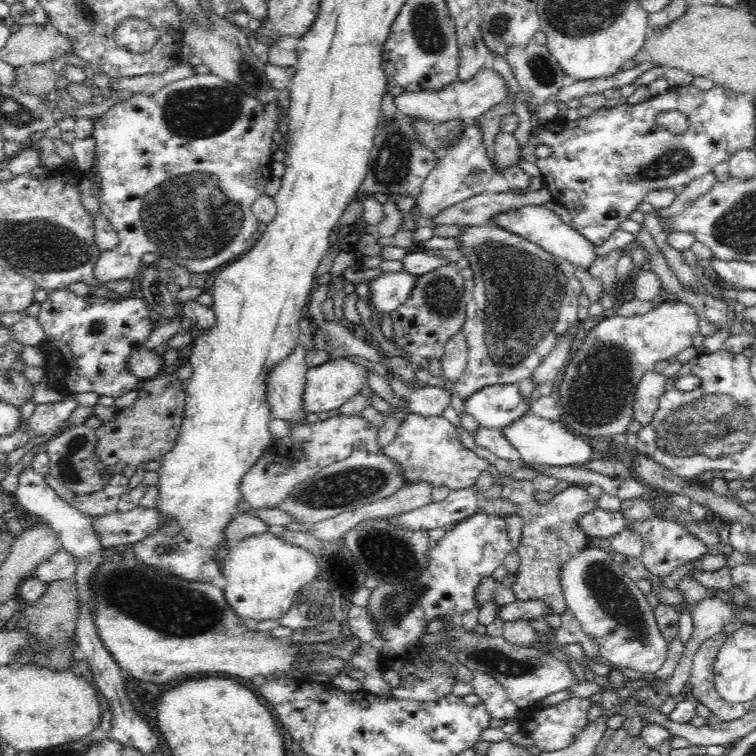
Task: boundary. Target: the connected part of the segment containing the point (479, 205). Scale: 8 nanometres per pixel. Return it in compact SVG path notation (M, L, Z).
M546 186L539 190L527 191L525 194L514 190L506 192L482 191L468 200L442 209L442 212L438 212L434 218L430 218L423 224L432 228L440 225L488 225L494 216L498 216L502 212L518 210L518 208L530 206L530 204L540 206L549 200L554 199Z

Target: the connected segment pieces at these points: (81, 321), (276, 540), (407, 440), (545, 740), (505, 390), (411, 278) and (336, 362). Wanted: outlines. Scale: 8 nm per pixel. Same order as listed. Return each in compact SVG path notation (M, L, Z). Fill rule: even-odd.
M68 289L52 291L41 304L37 320L45 333L44 342L39 347L46 354L44 367L50 387L66 394L97 393L116 399L140 386L142 380L130 372L126 360L133 350L143 348L145 340L157 327L155 322L158 320L139 294L113 300L102 296L76 296Z
M266 532L249 537L225 554L221 564L221 575L226 578L223 587L228 606L244 620L279 620L294 604L303 587L317 580L318 562L305 548L292 546L277 535Z
M410 413L398 427L392 442L382 448L382 453L399 466L407 484L430 482L434 487L445 486L452 491L468 490L489 463L474 453L471 444L462 443L457 427L445 417Z
M570 697L553 706L528 705L521 714L521 732L531 738L542 752L554 752L570 747L588 724L589 698Z
M496 384L478 390L464 401L466 413L473 416L479 426L503 429L522 418L533 406L530 398L524 398L518 384Z
M401 270L382 273L369 283L370 302L380 312L390 313L408 300L418 277Z
M338 357L328 360L320 366L309 368L306 373L306 386L304 388L304 411L305 414L318 414L340 408L346 400L359 394L359 391L368 386L367 375L370 371L358 365L346 357Z

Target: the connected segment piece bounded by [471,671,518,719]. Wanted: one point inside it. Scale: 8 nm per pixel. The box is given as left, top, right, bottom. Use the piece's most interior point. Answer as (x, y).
(498, 704)

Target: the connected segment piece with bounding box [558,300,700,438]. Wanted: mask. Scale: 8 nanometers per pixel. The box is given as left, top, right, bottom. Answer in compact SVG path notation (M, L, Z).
M657 300L654 310L648 314L632 317L614 316L602 320L590 330L586 340L573 353L570 362L565 366L565 373L560 385L560 418L559 423L568 430L586 438L609 436L627 432L628 423L634 419L633 403L638 381L644 373L654 370L656 362L668 360L680 354L682 350L693 346L694 337L699 334L700 318L696 310L686 302Z

